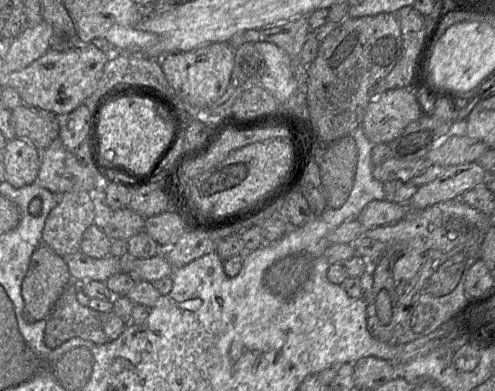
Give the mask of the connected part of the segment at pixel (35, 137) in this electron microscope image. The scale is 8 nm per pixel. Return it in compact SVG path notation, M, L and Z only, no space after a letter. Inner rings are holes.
M23 104L11 111L16 137L27 141L37 150L45 150L59 135L59 117L49 111Z

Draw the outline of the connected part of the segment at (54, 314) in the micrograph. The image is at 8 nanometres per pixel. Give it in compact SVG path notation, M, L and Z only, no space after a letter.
M71 280L54 303L46 317L45 345L56 348L73 337L80 337L96 344L108 343L118 338L127 324L113 311L99 312L88 306L82 306L76 299L76 292Z

